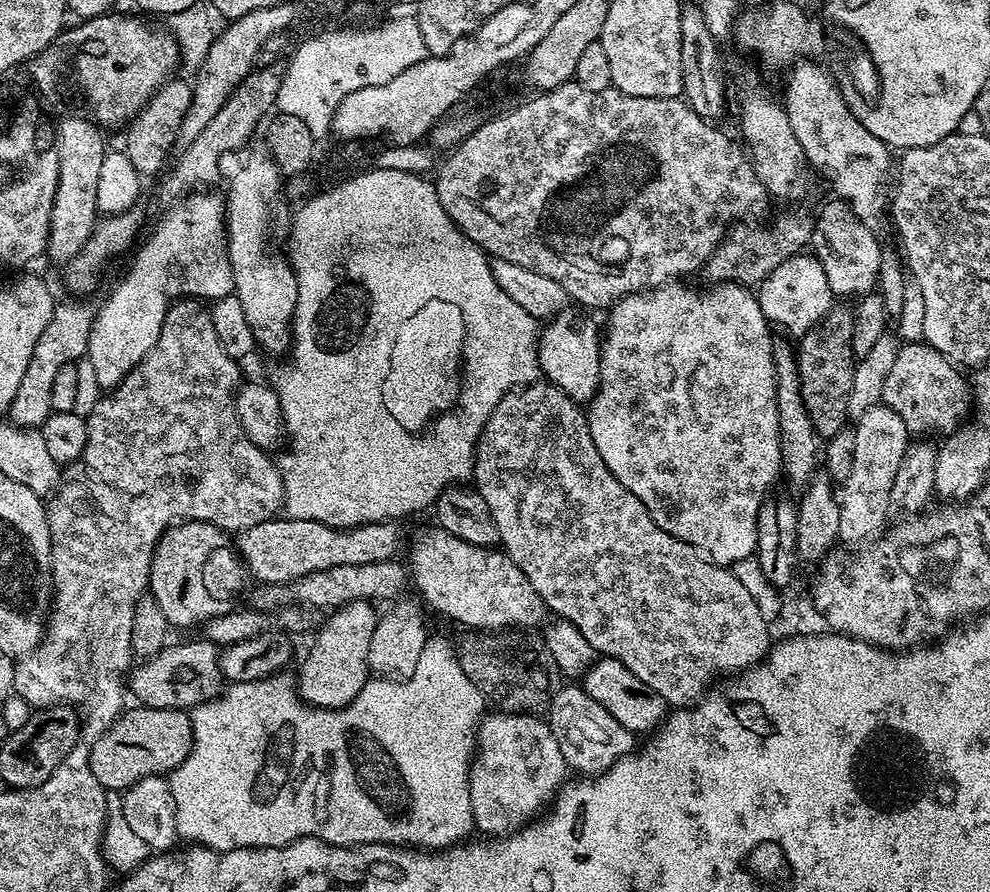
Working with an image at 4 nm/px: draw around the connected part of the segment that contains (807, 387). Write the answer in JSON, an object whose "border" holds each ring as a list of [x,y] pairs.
{"border":[[[836,306],[798,340],[802,402],[806,406],[806,414],[810,414],[810,422],[814,422],[814,430],[824,442],[841,432],[850,420],[847,399],[858,363],[857,357],[852,355],[854,322],[851,307]]]}

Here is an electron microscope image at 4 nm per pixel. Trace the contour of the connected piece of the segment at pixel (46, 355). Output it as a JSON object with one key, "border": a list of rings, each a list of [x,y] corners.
{"border":[[[68,298],[65,304],[57,303],[53,307],[50,322],[46,322],[46,330],[42,330],[38,342],[34,342],[34,354],[30,354],[26,374],[22,374],[22,383],[14,393],[14,402],[10,402],[8,407],[6,416],[12,424],[39,429],[44,420],[53,413],[50,386],[54,386],[54,374],[58,374],[62,366],[76,364],[87,357],[90,330],[96,320],[96,308],[84,303],[88,302],[80,298]]]}

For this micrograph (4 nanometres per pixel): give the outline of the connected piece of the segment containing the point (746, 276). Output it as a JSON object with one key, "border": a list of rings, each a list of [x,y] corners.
{"border":[[[784,212],[769,228],[755,228],[748,223],[752,222],[741,223],[735,229],[736,240],[735,232],[734,235],[725,236],[724,241],[716,247],[716,253],[704,265],[703,275],[710,276],[711,281],[731,282],[755,289],[786,258],[803,253],[812,242],[814,220],[811,215],[803,216],[800,212]]]}

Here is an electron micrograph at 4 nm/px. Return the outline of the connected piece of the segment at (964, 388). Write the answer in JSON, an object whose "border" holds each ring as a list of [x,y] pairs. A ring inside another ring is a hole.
{"border":[[[923,341],[905,343],[899,350],[898,361],[890,369],[886,382],[884,382],[881,401],[888,408],[894,410],[903,420],[911,435],[924,432],[943,432],[949,434],[956,430],[964,421],[963,418],[972,406],[972,395],[969,381],[964,380],[961,372],[952,361],[946,359],[940,352],[934,350]]]}

